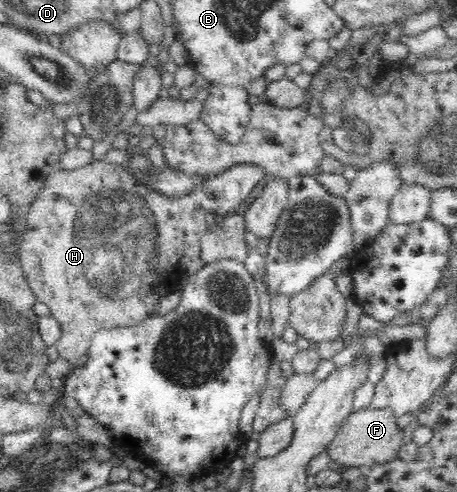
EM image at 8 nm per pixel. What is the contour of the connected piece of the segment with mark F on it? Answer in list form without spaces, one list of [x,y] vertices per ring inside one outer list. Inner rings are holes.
[[[366,407],[349,414],[345,424],[338,428],[333,440],[325,448],[330,460],[343,468],[357,466],[365,471],[393,460],[399,454],[404,440],[404,429],[397,424],[397,417],[391,407],[377,410]]]

